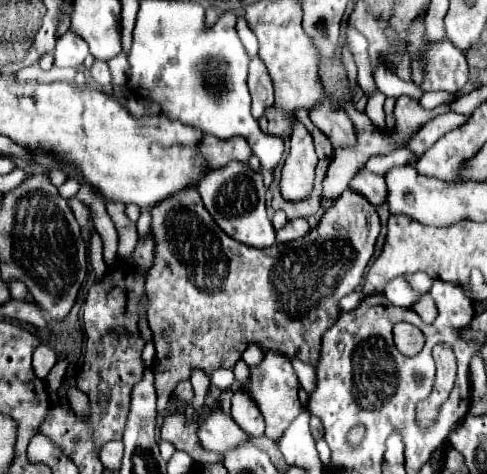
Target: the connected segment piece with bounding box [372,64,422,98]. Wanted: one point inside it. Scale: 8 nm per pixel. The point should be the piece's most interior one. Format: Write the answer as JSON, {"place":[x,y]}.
{"place":[389,84]}

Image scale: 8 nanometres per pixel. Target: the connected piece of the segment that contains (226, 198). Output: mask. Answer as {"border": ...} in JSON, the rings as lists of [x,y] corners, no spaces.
{"border":[[[230,162],[224,168],[210,170],[206,178],[198,184],[198,194],[204,202],[204,208],[210,212],[214,222],[234,240],[254,246],[254,248],[268,248],[276,242],[274,228],[270,224],[264,200],[266,190],[262,184],[262,174],[252,172],[242,162]]]}

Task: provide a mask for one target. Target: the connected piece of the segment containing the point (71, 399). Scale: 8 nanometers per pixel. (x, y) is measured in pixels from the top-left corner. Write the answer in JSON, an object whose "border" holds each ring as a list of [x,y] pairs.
{"border":[[[70,386],[66,390],[65,398],[78,415],[87,416],[89,414],[88,397],[76,386]]]}

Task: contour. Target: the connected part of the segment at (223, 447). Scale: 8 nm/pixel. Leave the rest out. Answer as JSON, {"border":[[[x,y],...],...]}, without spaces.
{"border":[[[222,410],[210,412],[198,430],[200,442],[206,450],[212,450],[216,454],[222,454],[238,444],[242,444],[242,438],[248,438],[244,430]]]}

